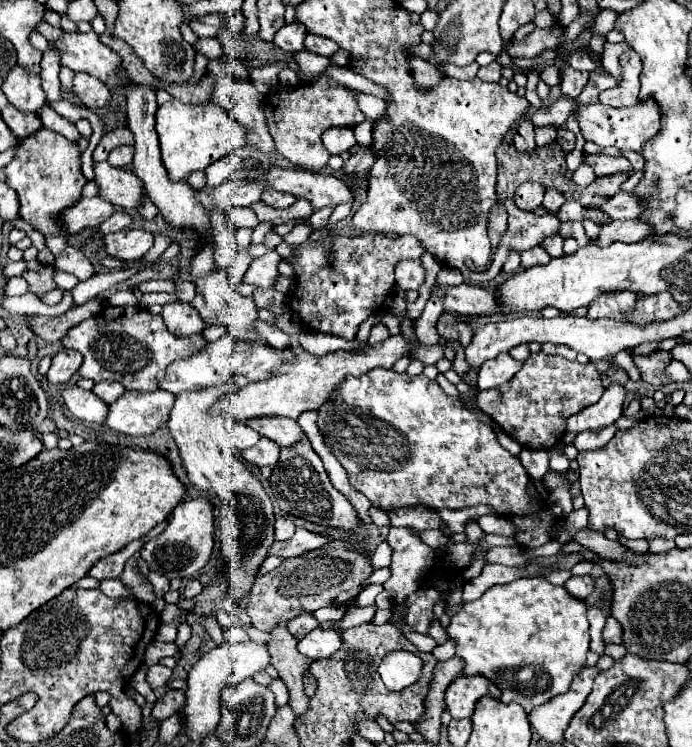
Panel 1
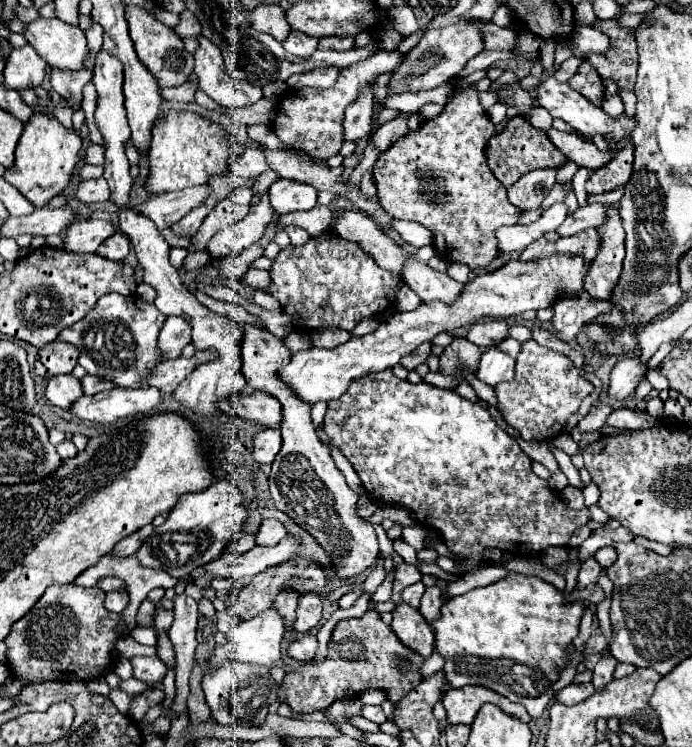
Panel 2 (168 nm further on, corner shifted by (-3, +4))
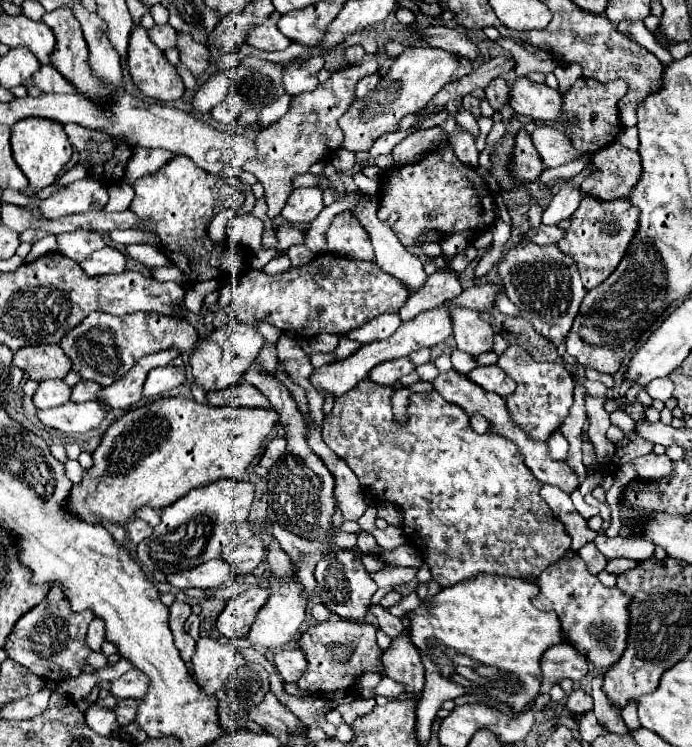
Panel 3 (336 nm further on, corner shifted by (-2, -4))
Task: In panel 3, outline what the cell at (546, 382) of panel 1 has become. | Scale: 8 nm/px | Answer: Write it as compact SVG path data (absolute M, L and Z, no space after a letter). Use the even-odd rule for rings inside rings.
M509 345L497 363L515 383L517 389L505 397L507 411L517 427L521 427L533 441L547 441L567 419L573 405L571 373L559 363L539 363L517 345Z

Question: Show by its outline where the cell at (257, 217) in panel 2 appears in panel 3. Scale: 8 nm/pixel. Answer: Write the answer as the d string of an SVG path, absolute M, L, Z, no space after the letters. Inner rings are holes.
M365 59L359 65L343 67L331 73L331 79L323 85L317 85L315 91L295 95L291 101L289 111L269 125L261 129L255 137L257 145L257 159L249 161L242 166L243 171L253 173L259 183L265 187L265 201L267 201L267 217L275 219L285 201L292 192L292 181L297 173L307 173L309 167L317 161L327 159L333 151L337 151L343 143L343 131L337 119L349 109L355 99L355 83L371 73L377 73L379 63L375 59Z

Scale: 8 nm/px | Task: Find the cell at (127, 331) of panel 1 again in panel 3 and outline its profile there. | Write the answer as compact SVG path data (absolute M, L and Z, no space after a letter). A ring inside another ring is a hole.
M95 311L81 325L77 325L67 337L61 339L61 349L65 355L73 361L73 371L81 375L81 379L89 379L99 383L101 387L109 387L115 381L119 381L131 367L137 363L137 359L161 351L161 347L187 347L193 349L193 345L199 341L197 329L179 317L169 317L161 313L131 313L125 317L115 317L109 313Z

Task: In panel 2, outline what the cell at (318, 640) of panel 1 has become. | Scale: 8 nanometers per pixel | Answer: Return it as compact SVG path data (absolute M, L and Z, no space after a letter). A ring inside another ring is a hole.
M304 635L304 637L300 637L300 639L290 641L286 653L288 653L288 657L292 657L292 659L296 659L296 661L304 661L304 663L306 663L306 661L312 661L312 659L314 659L316 649L318 649L316 637L314 637L314 635Z

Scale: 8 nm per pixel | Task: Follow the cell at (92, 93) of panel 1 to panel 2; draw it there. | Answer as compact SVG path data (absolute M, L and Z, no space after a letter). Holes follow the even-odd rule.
M52 69L50 85L56 93L70 99L76 107L82 103L82 87L92 79L92 71L88 69Z

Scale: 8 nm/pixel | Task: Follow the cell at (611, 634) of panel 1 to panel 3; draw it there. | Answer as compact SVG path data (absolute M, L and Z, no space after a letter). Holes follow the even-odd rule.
M561 643L545 651L541 669L543 669L541 693L549 693L551 685L563 679L581 681L589 671L589 659L583 653L579 653L573 645Z

